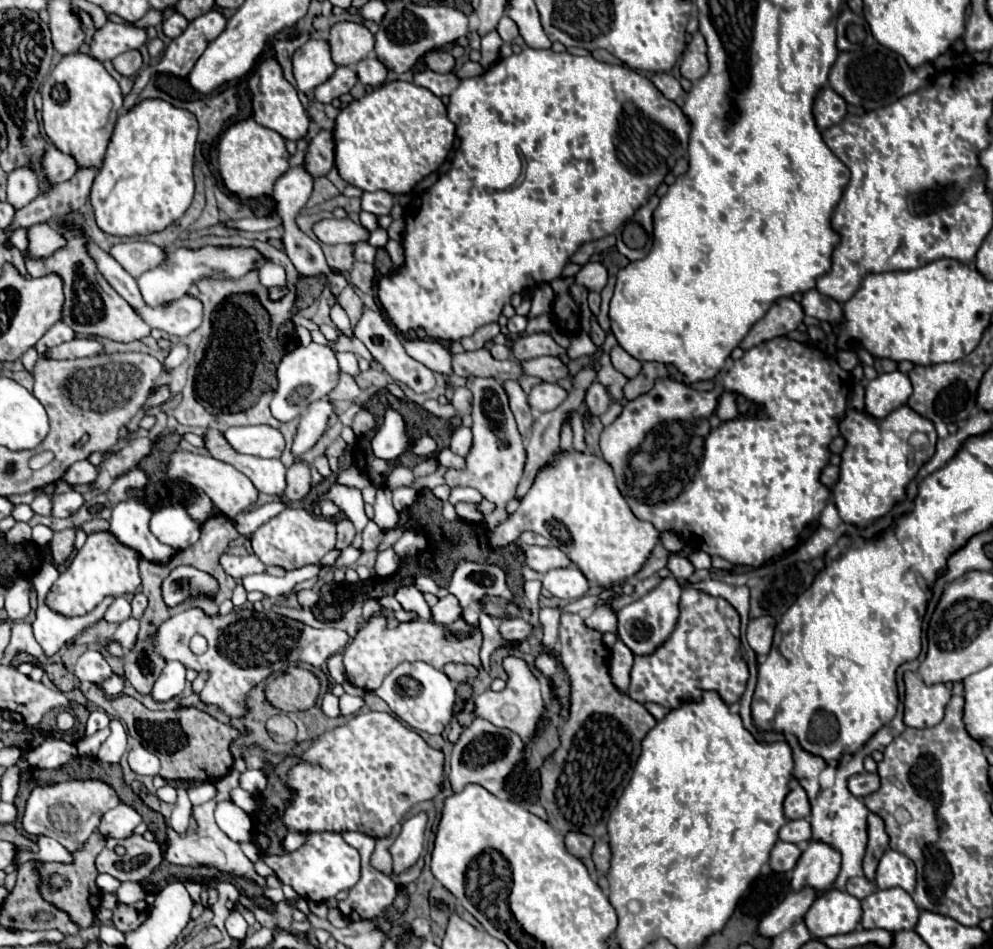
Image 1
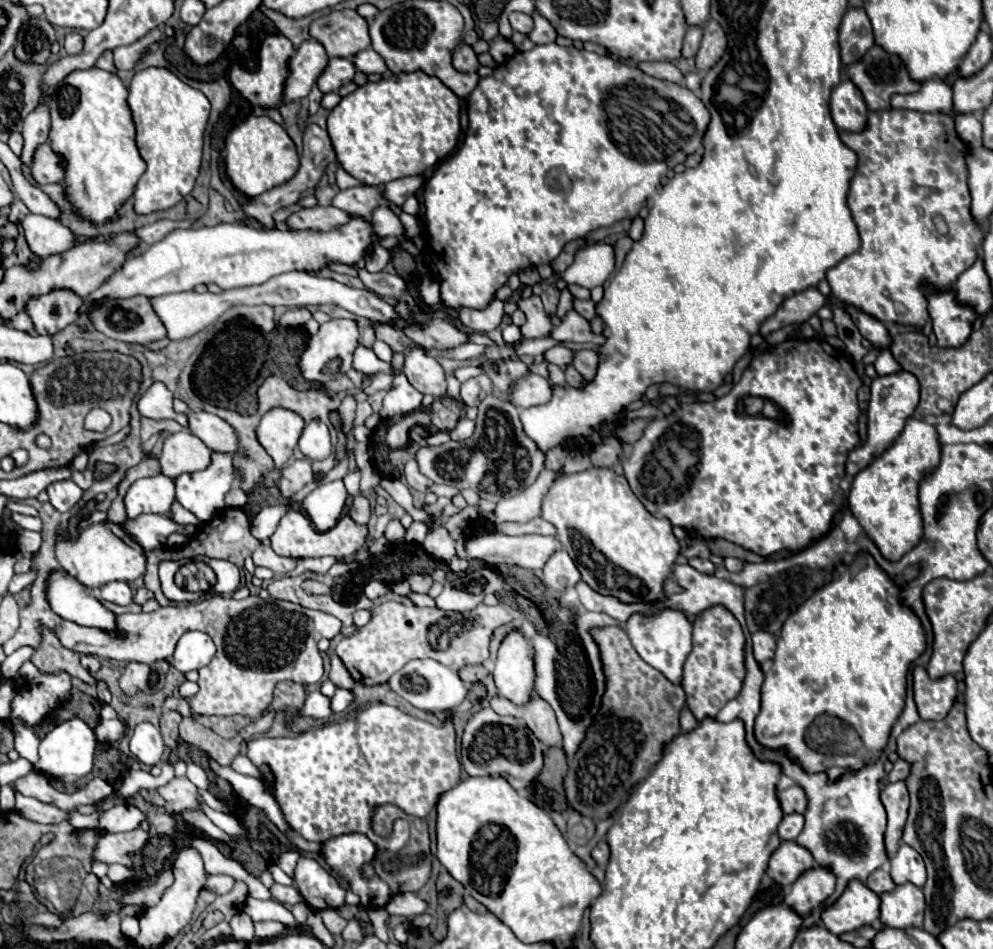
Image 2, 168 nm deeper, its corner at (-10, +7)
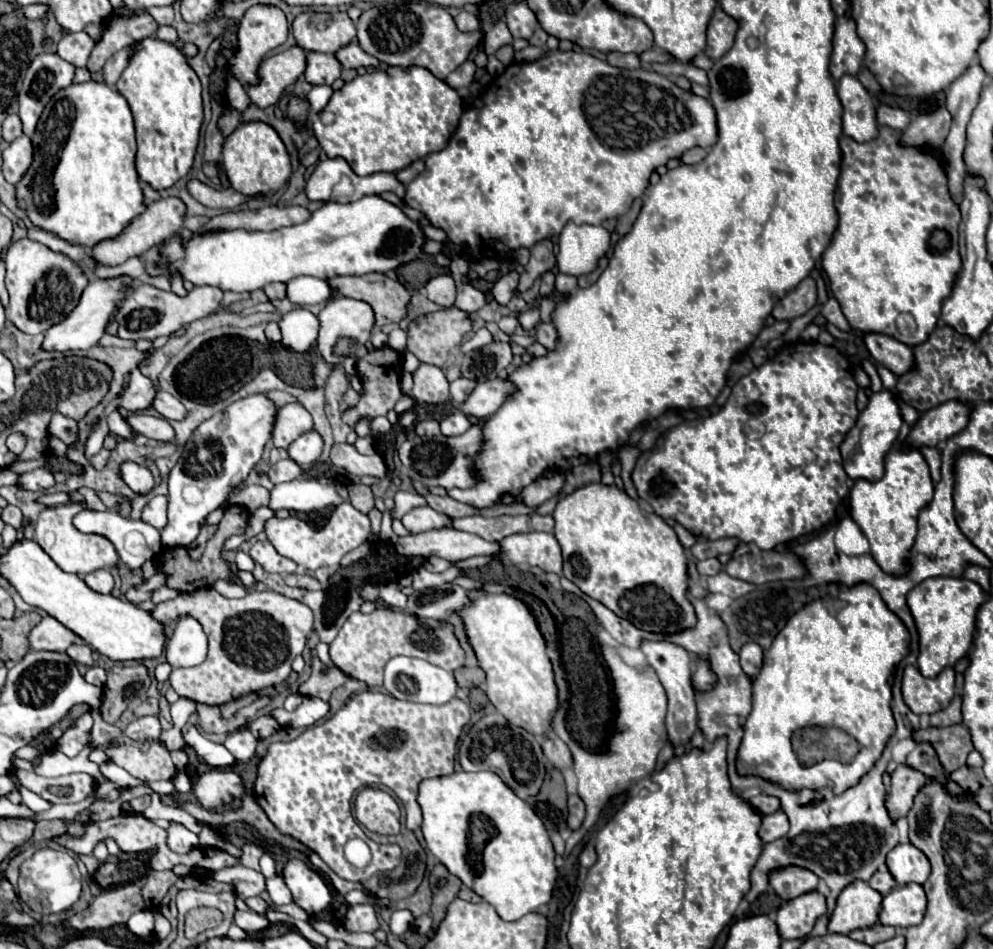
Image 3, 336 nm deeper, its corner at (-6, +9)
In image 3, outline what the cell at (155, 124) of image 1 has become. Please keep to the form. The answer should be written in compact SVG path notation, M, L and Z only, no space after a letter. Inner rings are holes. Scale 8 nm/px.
M146 36L132 44L132 56L116 90L126 98L136 124L136 170L156 190L170 188L192 168L202 126L202 88L186 56L172 42Z

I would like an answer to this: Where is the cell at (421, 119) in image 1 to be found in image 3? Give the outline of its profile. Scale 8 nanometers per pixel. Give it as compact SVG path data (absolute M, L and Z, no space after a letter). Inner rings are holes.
M410 66L410 68L386 68L386 70L374 70L364 76L356 76L354 80L346 82L340 90L332 94L326 108L334 114L332 124L322 124L322 120L312 122L314 136L318 138L322 150L330 158L344 158L350 168L358 176L368 176L374 172L398 172L406 166L410 166L414 160L420 160L428 156L430 152L442 150L452 136L458 118L462 114L462 98L454 88L450 88L446 82L438 80L430 70Z

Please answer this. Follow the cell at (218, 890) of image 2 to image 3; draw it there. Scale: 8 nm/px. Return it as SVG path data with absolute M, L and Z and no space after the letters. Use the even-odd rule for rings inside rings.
M242 864L222 868L222 870L214 872L212 878L218 880L218 882L232 884L236 888L236 896L240 896L240 898L258 896L258 894L266 892L264 876L260 872L254 872L254 870L246 868L246 866L242 866Z

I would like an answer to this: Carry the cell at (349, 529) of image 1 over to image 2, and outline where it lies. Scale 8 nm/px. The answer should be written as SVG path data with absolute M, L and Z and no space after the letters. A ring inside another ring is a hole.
M354 496L354 504L348 512L348 516L352 520L356 520L356 524L368 524L368 518L370 518L370 502L364 498L364 496Z

